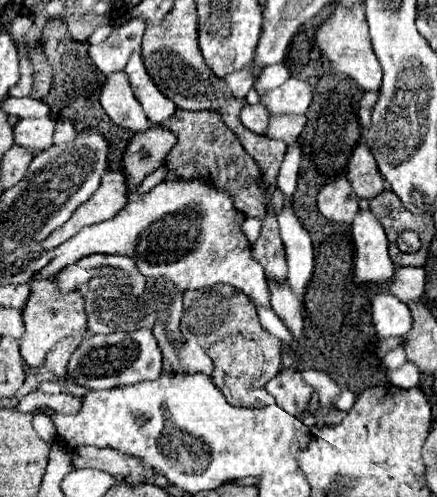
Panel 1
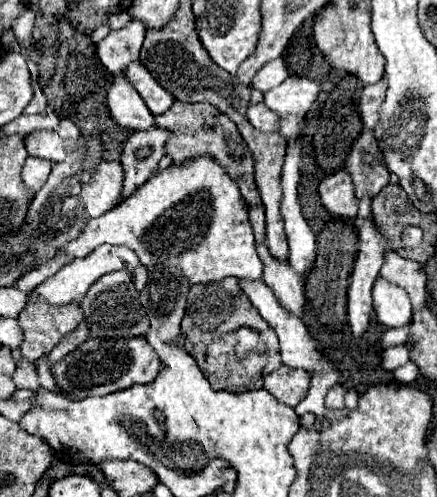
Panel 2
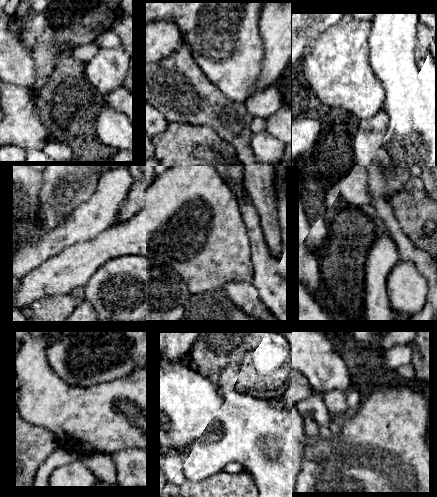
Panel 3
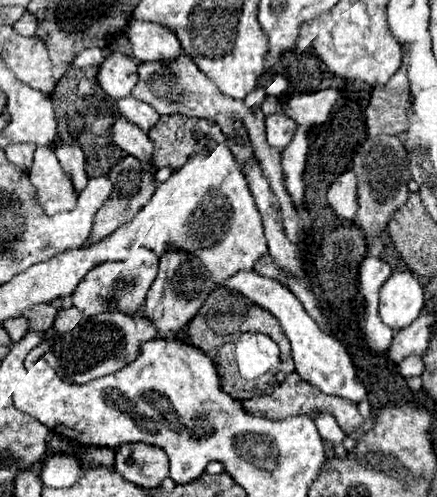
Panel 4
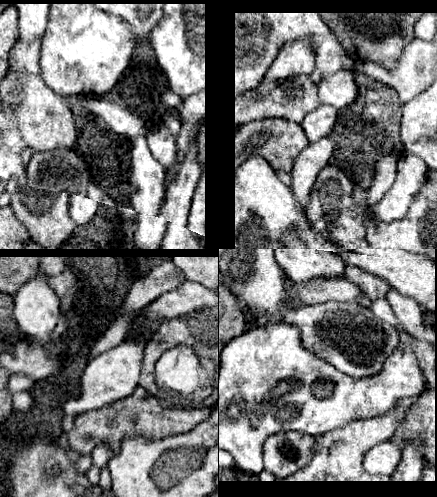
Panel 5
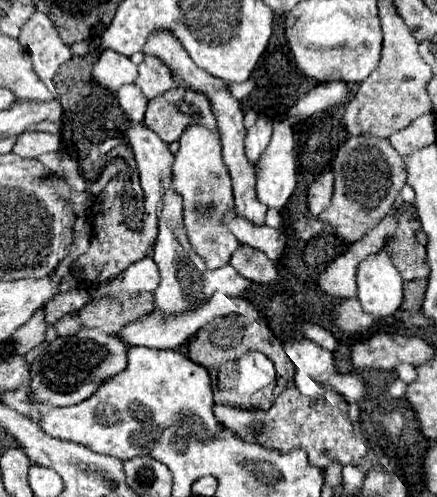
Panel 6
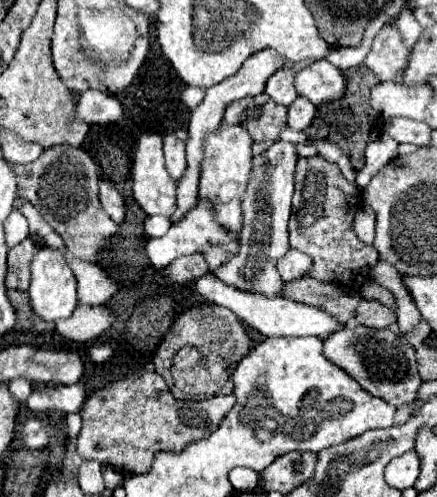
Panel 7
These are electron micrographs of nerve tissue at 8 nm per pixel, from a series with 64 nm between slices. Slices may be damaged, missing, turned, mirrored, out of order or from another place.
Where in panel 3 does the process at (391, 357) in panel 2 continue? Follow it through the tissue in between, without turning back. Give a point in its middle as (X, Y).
(402, 355)

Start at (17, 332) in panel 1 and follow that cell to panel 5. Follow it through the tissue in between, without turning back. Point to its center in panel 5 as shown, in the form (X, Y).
(267, 383)

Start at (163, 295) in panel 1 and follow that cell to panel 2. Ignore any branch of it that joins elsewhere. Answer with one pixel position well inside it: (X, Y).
(162, 303)

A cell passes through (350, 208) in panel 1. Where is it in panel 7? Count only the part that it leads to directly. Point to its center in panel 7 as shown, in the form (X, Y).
(111, 202)

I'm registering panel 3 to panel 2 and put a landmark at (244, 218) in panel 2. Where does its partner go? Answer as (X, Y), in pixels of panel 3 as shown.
(239, 228)

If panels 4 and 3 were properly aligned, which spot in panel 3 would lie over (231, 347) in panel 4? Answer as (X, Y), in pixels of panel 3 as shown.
(232, 367)

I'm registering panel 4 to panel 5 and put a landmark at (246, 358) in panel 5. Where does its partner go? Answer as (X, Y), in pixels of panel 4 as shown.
(187, 368)

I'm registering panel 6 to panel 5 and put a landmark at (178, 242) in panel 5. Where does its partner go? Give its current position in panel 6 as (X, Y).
(228, 232)

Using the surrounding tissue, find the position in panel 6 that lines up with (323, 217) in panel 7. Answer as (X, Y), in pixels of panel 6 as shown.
(120, 226)

